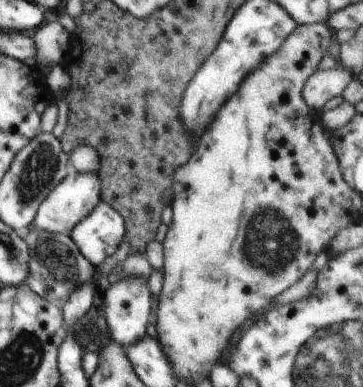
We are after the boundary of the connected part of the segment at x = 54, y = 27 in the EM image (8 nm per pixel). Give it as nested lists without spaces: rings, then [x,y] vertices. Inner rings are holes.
[[[49,21],[41,25],[32,36],[37,49],[36,62],[41,65],[64,62],[71,44],[71,33],[59,21]]]

